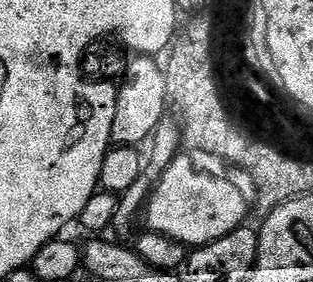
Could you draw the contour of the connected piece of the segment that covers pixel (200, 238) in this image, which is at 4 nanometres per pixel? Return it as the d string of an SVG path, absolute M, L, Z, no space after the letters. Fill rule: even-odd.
M177 157L169 169L155 184L145 208L146 226L165 237L175 239L188 249L204 247L206 243L233 233L233 229L244 226L247 219L247 199L235 183L227 179L214 179L198 171L189 160Z

